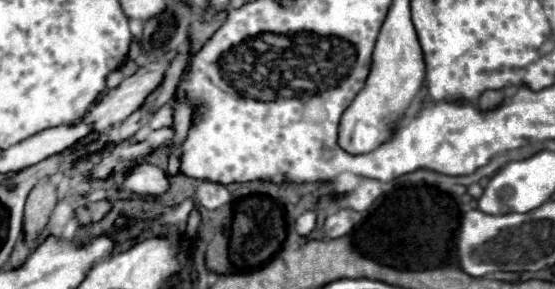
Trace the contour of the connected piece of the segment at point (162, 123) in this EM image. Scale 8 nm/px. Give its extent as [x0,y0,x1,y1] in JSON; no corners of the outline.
[149,103,173,129]

